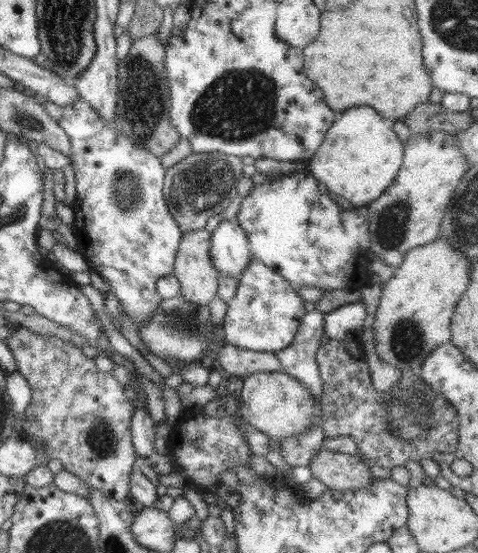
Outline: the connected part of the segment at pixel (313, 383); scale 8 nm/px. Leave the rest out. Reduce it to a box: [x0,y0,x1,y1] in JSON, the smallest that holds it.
[275,309,325,400]

